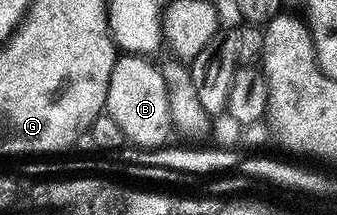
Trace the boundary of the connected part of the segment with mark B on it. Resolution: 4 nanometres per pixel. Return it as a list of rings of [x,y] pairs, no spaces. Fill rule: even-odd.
[[[123,55],[109,75],[106,112],[121,126],[124,138],[141,149],[158,149],[168,144],[167,136],[173,130],[171,104],[163,70],[158,64],[150,65],[143,55]]]

